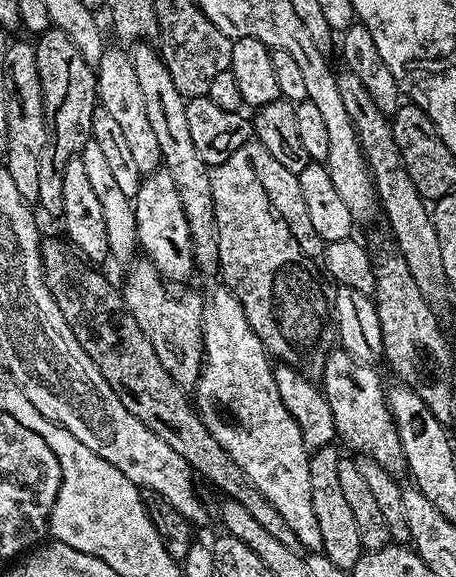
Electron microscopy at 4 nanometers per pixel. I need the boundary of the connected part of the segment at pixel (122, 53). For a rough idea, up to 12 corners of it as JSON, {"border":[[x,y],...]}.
{"border":[[104,49],[97,102],[117,120],[140,175],[163,157],[126,49]]}

